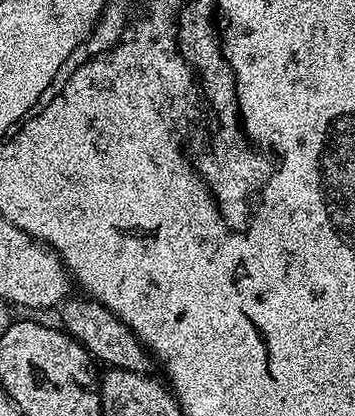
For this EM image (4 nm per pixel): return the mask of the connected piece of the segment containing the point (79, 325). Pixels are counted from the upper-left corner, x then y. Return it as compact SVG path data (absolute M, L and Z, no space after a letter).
M74 294L61 305L61 312L60 324L66 335L78 341L97 363L99 360L106 368L145 373L151 371L152 357L140 342L138 335L120 317L106 309L99 300L91 300L82 294Z

